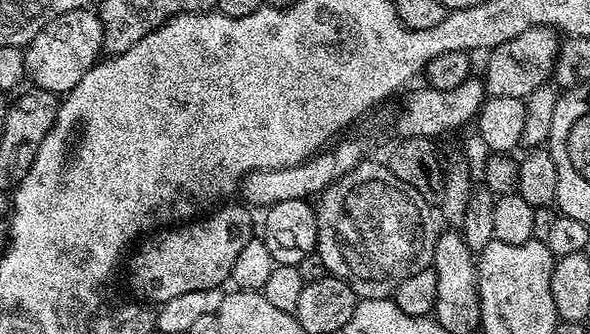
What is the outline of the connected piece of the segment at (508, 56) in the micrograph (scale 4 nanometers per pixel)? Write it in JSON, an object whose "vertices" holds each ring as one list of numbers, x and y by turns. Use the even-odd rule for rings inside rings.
{"vertices":[[550,26,529,28,529,32,521,32,521,36,513,36,513,40,505,40,505,44,501,44,486,55,486,93,493,98,513,96,525,100,536,90,544,89,548,85,546,82,549,82,554,75,560,45,560,35]]}

